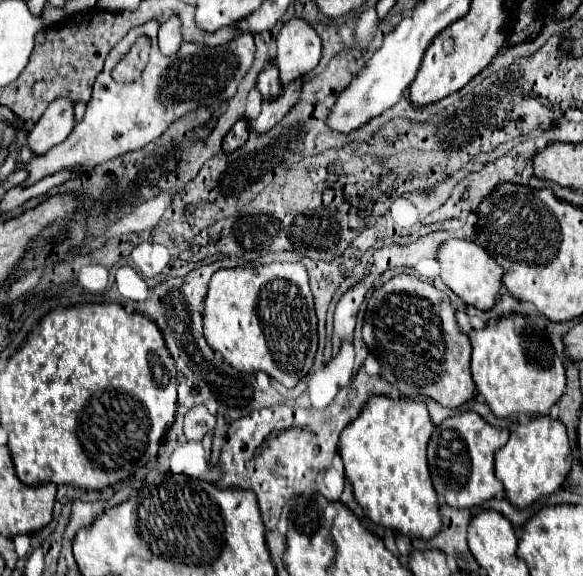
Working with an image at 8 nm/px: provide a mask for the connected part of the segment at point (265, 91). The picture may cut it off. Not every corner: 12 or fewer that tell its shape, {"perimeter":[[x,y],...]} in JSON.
{"perimeter":[[270,62],[258,76],[264,100],[282,92],[276,64]]}

